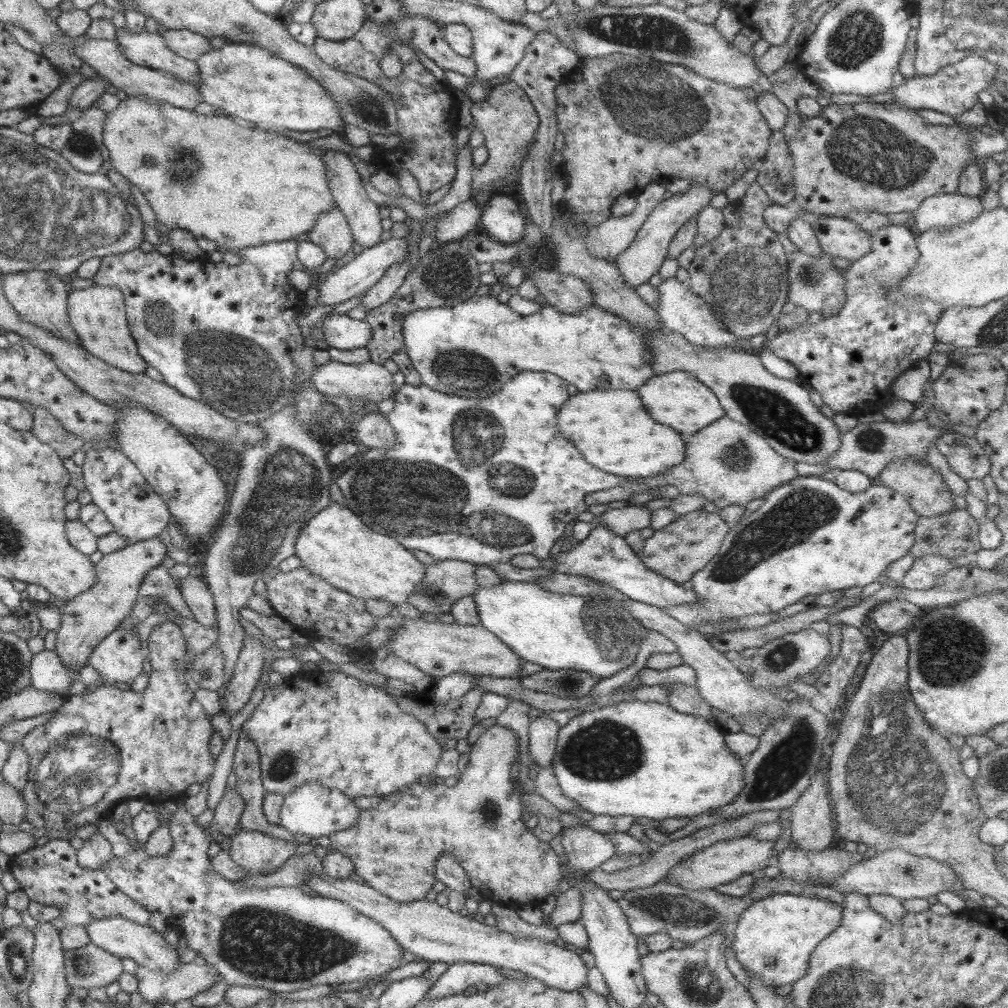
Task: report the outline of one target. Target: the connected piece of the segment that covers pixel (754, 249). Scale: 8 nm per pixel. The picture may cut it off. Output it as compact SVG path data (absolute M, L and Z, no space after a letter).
M756 180L750 182L745 195L738 202L732 203L738 205L740 220L734 223L725 223L722 232L714 240L696 248L695 257L687 269L690 274L688 287L693 293L703 298L707 305L710 305L726 330L738 338L748 339L748 349L757 352L764 347L766 332L771 324L778 320L781 308L788 300L789 254L779 241L778 234L768 228L764 222L764 209L773 202L766 192L758 186Z

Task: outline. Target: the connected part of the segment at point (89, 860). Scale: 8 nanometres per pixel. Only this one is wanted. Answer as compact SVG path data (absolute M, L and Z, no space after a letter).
M96 825L77 828L76 837L69 843L77 850L77 862L83 869L100 870L112 858L111 844Z

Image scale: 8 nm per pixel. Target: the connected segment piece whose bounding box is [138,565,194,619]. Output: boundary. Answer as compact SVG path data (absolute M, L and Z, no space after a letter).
M160 565L153 568L143 578L138 589L139 597L161 596L183 618L194 619L193 612L188 608L181 590L176 586L167 568Z

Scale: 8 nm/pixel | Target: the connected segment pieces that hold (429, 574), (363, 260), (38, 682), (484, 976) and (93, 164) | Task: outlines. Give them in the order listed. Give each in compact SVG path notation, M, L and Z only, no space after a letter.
M461 560L435 561L425 566L423 581L416 587L415 593L410 596L409 603L414 605L426 618L437 620L443 614L450 612L450 607L462 597L472 597L477 591L475 572L477 565Z
M390 238L385 241L380 241L378 244L370 248L363 248L353 261L345 264L336 272L329 272L315 282L319 295L317 302L319 304L340 304L349 298L364 294L371 286L381 279L381 276L392 265L402 262L408 258L408 240L404 238Z
M44 649L38 654L33 654L30 662L31 684L35 689L49 693L66 692L70 685L79 679L78 672L70 672L58 653Z
M470 962L454 963L429 987L426 998L458 995L468 986L475 986L478 981L484 982L488 987L495 987L505 978L496 966Z
M90 106L82 111L82 115L74 123L52 126L41 125L33 133L33 139L46 148L58 151L70 164L84 173L94 174L101 171L104 160L102 159L101 150L104 148L103 143L103 126L107 112L97 106Z

